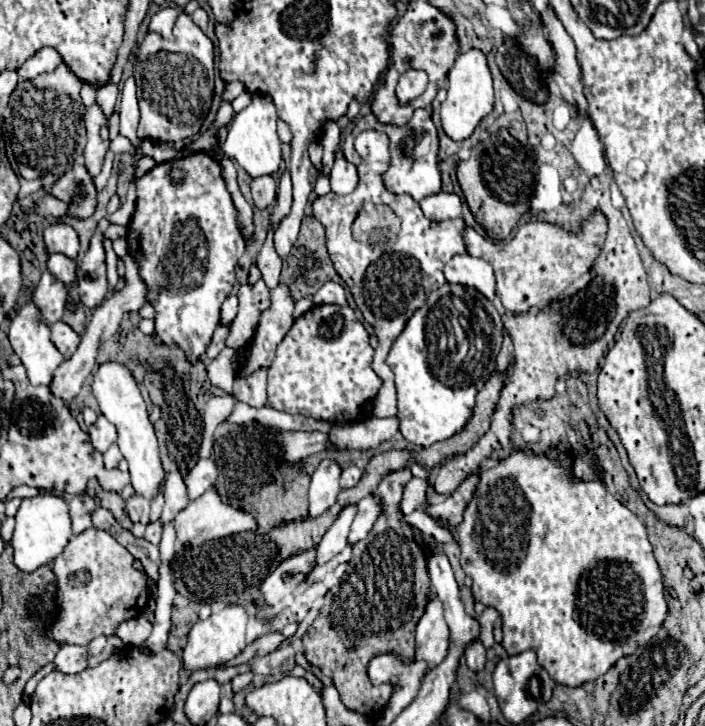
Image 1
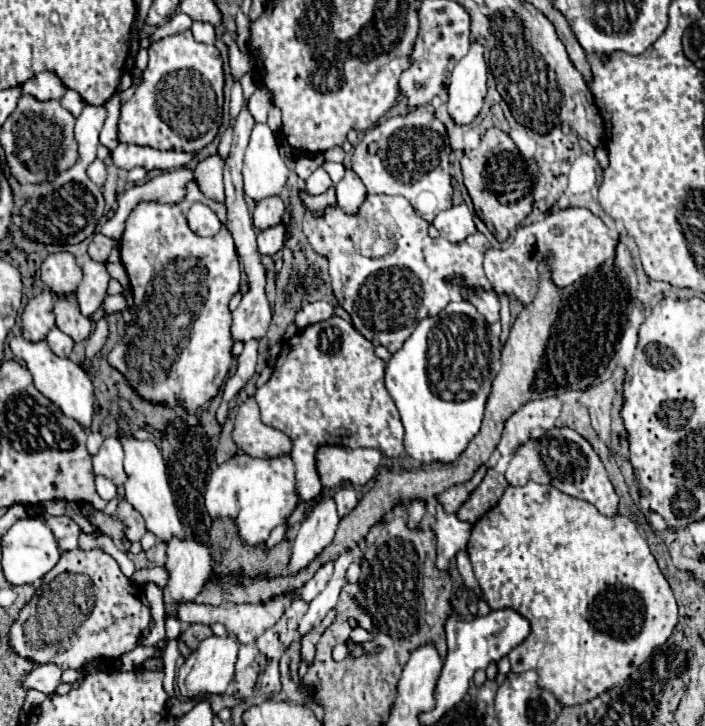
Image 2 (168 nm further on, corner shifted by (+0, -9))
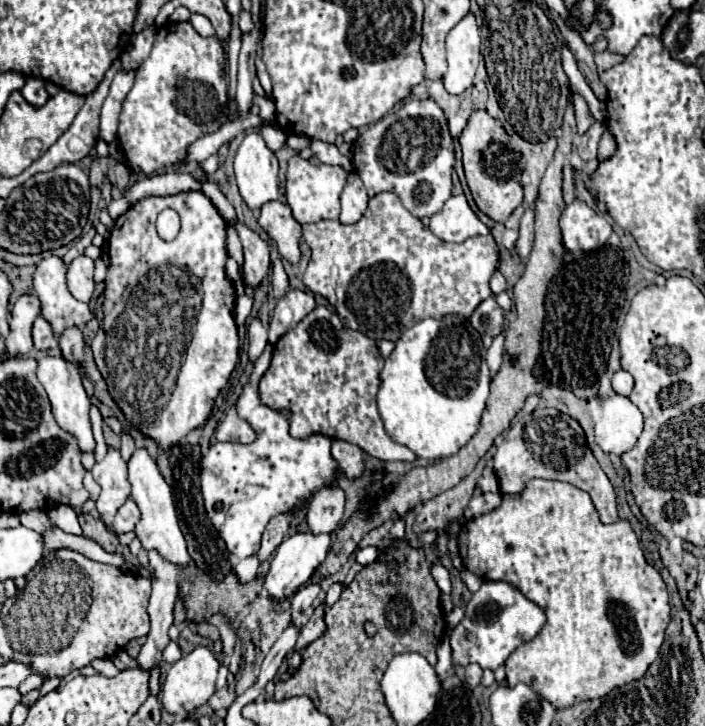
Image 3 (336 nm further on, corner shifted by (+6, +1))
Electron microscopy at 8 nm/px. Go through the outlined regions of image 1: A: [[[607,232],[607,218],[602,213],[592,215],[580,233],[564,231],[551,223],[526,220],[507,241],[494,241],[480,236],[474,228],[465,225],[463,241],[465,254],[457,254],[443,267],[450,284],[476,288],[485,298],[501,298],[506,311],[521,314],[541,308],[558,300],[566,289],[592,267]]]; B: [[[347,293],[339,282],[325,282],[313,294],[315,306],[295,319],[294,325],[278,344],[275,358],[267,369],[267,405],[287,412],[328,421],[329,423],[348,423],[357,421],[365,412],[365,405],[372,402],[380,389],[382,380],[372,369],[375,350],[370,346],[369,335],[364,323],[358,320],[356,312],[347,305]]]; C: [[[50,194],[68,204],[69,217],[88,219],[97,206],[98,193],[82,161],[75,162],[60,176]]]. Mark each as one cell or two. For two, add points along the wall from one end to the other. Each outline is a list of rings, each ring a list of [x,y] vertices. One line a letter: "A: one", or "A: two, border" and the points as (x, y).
A: two, border (466, 253), (483, 259), (491, 267), (496, 294)
B: two, border (315, 305), (323, 303), (346, 305)
C: one

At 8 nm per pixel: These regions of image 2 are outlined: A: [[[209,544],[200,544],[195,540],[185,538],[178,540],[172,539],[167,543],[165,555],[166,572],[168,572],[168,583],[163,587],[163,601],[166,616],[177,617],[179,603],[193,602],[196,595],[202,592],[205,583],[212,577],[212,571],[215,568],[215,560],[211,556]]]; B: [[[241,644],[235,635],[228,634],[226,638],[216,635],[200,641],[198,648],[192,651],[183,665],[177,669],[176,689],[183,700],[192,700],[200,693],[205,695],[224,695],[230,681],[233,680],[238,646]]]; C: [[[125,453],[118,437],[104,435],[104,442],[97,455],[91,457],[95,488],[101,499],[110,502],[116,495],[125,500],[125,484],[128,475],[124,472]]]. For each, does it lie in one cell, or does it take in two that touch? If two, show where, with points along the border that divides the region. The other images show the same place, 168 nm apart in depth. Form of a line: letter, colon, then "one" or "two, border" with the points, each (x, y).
A: one
B: one
C: two, border (95, 476), (100, 475), (107, 478), (115, 487), (117, 494)

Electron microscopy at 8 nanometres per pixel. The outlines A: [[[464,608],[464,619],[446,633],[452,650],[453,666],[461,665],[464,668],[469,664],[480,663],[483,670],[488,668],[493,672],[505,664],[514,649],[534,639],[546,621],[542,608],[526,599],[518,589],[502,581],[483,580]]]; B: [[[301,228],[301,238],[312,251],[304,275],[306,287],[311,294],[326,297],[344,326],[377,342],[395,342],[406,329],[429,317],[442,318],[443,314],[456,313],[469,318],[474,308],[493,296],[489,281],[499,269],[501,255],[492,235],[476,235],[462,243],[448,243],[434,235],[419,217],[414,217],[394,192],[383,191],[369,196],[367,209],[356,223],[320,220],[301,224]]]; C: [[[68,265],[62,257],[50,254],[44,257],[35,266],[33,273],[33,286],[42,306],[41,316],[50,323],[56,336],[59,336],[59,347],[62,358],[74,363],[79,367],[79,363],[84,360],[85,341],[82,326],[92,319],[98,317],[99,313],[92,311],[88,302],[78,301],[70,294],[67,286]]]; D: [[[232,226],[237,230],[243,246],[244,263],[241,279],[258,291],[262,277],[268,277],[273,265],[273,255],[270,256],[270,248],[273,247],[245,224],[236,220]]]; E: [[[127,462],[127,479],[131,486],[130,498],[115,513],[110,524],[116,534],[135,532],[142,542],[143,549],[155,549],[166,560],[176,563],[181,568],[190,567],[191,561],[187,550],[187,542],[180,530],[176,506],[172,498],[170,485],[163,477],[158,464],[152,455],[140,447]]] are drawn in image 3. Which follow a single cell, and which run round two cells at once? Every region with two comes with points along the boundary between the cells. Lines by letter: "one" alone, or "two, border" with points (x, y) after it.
A: one
B: one
C: two, border (81, 326), (79, 324), (68, 325), (59, 335)
D: one
E: two, border (131, 497), (140, 514), (135, 524), (135, 531)

